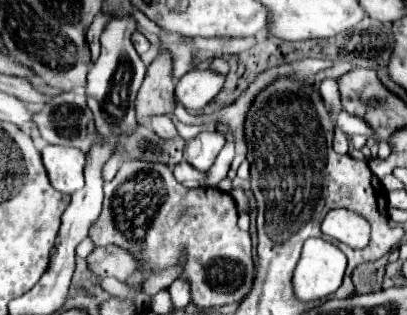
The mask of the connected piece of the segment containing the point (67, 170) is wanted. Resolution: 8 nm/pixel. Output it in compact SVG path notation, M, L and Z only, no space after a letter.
M46 145L42 147L42 161L56 191L72 195L74 191L82 189L86 155L82 155L80 149Z

